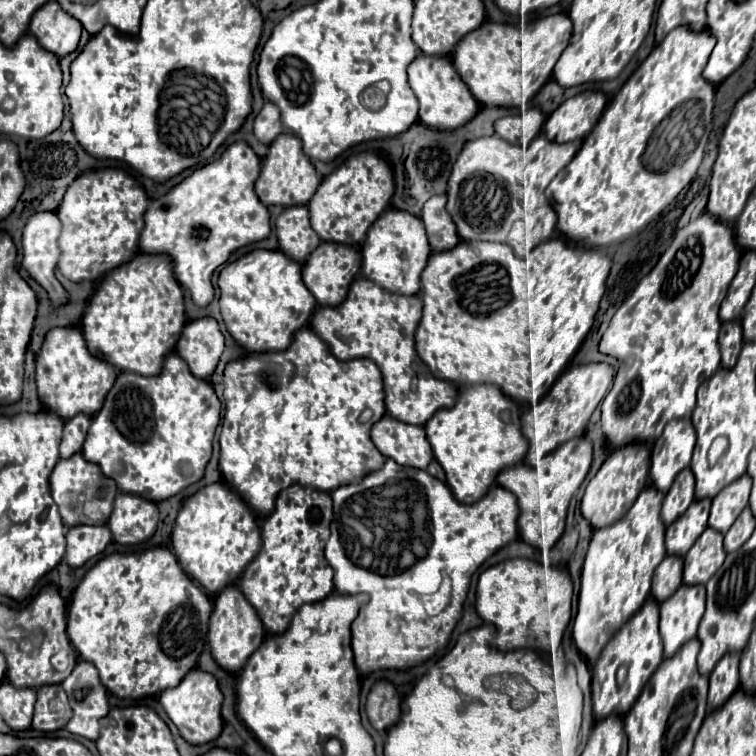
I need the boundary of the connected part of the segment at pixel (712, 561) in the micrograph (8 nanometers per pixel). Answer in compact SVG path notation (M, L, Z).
M706 529L700 539L694 543L694 547L684 557L684 583L686 585L706 585L708 579L722 567L726 559L724 551L724 535Z

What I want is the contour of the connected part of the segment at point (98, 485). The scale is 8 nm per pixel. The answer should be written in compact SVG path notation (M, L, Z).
M80 453L72 455L70 459L66 461L58 461L58 465L54 467L52 471L52 477L50 477L50 489L52 489L52 497L60 509L60 517L62 517L62 523L66 527L78 527L78 523L82 525L106 525L106 519L110 519L110 511L112 511L112 505L114 505L114 497L118 493L118 487L112 479L104 477L100 467L94 465L94 463L88 463Z

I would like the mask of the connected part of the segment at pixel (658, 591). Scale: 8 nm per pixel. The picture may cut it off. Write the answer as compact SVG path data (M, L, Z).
M668 555L654 571L652 597L658 603L662 603L662 599L668 599L670 595L674 595L674 591L680 585L682 585L682 557Z

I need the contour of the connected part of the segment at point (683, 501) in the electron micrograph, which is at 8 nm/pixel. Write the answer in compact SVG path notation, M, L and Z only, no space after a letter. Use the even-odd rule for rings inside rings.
M684 469L678 473L672 489L666 493L664 503L662 503L662 521L664 525L674 523L694 501L694 475L690 469Z

